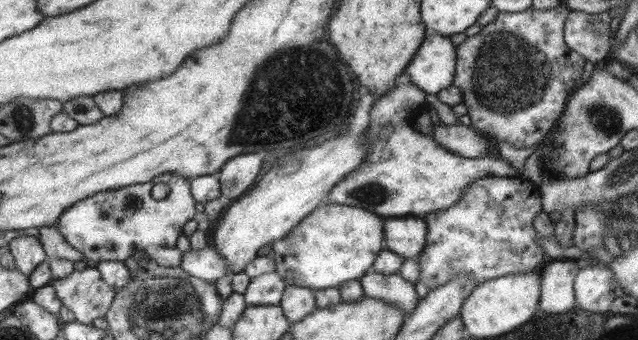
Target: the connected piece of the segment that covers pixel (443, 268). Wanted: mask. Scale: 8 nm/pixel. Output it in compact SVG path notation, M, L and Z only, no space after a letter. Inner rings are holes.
M526 174L514 178L488 176L469 183L456 203L438 211L429 211L421 218L425 223L425 240L422 253L418 255L420 268L418 281L413 283L417 299L426 297L433 289L454 280L457 275L467 275L478 286L483 282L508 274L533 272L542 261L543 249L537 243L537 233L531 221L541 211L539 186Z

